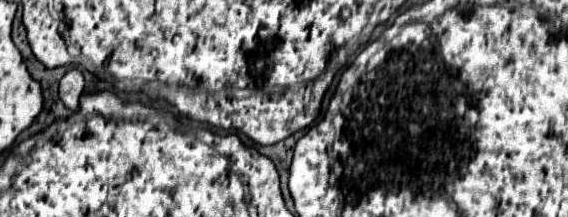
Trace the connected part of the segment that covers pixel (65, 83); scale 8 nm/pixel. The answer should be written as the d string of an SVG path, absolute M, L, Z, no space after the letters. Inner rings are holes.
M71 69L59 81L59 97L63 99L69 111L77 111L79 97L83 93L83 73L79 69Z

